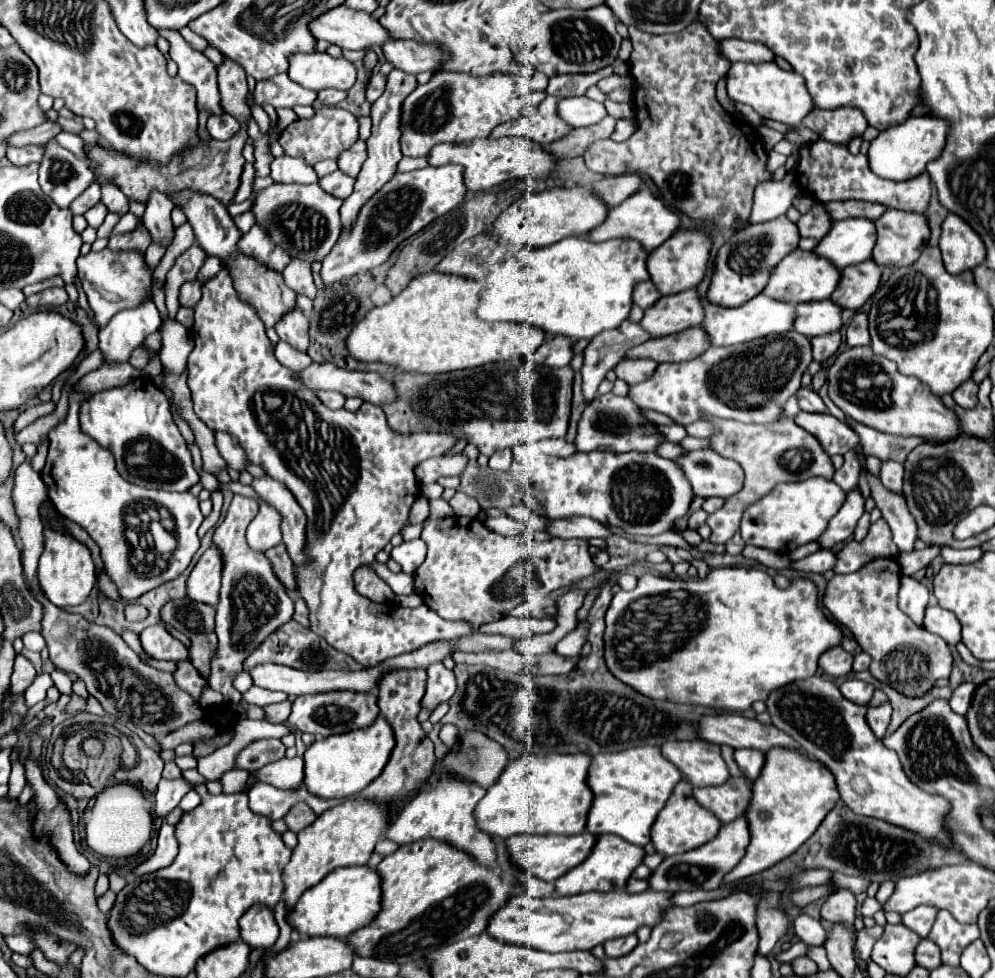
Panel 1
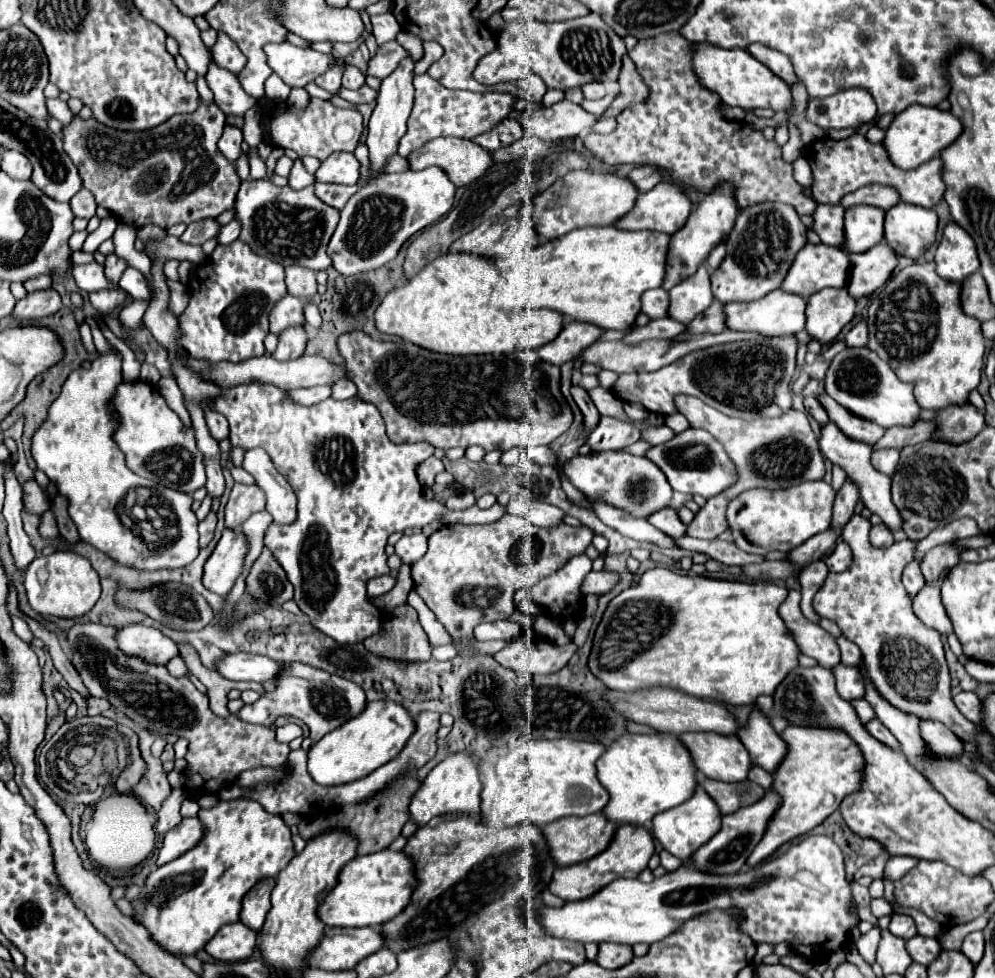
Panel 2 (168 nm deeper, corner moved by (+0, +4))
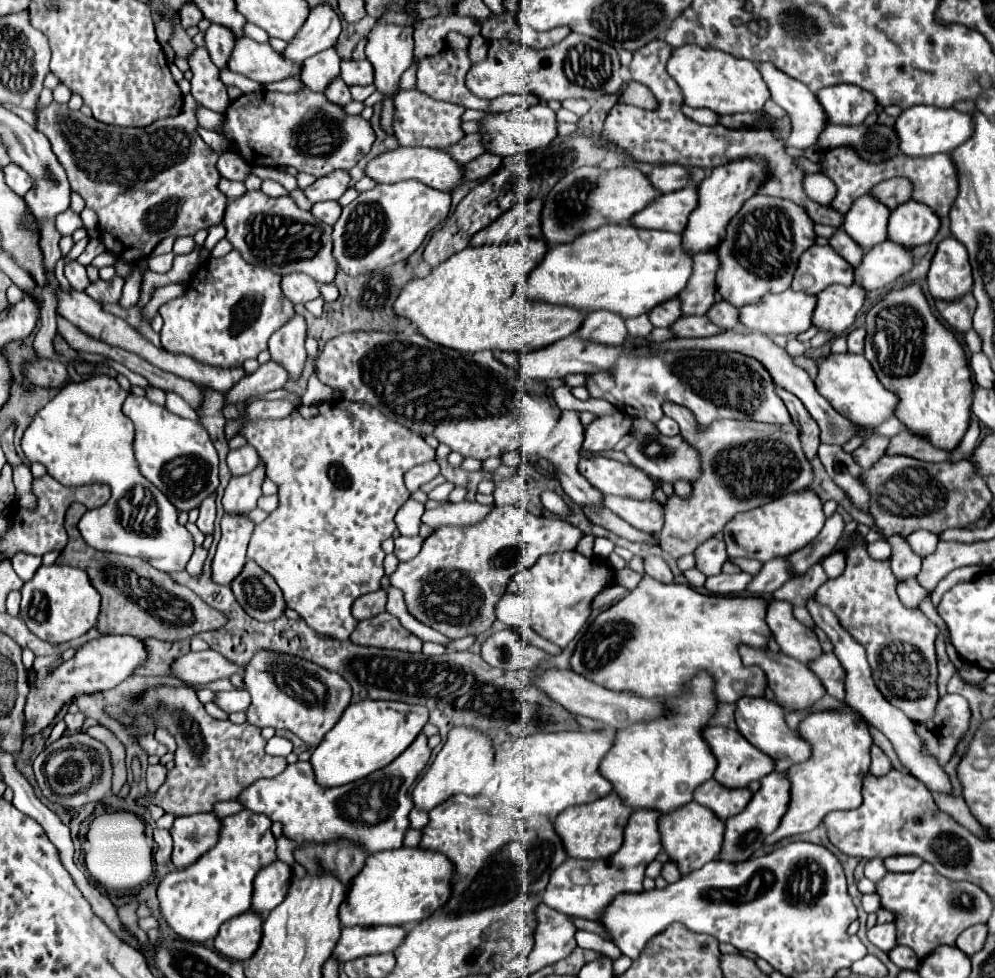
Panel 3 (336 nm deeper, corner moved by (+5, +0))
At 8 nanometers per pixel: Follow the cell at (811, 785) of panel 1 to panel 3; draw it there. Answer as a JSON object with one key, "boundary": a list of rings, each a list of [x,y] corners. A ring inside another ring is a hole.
{"boundary":[[[850,707],[844,711],[818,711],[804,717],[796,731],[810,745],[812,755],[808,761],[796,763],[786,771],[790,781],[790,805],[778,829],[764,839],[764,845],[816,829],[830,811],[856,809],[862,805],[862,777],[864,769],[866,773],[870,769],[872,745],[864,719]]]}

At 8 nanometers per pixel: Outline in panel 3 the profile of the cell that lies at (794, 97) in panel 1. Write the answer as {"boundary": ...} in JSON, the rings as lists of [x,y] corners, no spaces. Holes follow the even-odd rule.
{"boundary":[[[682,45],[674,49],[668,61],[668,73],[680,85],[684,103],[690,107],[708,107],[718,115],[762,111],[770,99],[770,89],[764,83],[758,67],[752,61],[736,59],[718,49],[702,49],[698,45]]]}

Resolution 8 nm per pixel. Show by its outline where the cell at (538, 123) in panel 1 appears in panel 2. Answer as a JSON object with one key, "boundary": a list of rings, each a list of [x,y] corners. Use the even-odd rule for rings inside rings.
{"boundary":[[[503,119],[499,125],[495,125],[491,131],[481,133],[473,137],[473,143],[487,151],[497,151],[501,147],[511,145],[513,141],[523,137],[523,129],[519,129],[519,123],[515,119]]]}

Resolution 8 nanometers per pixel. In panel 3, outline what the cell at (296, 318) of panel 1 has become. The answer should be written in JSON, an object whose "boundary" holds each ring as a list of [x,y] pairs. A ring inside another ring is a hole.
{"boundary":[[[268,361],[264,365],[258,367],[258,371],[254,371],[252,375],[248,375],[246,379],[242,379],[238,385],[234,385],[234,389],[230,389],[230,393],[226,393],[226,403],[246,403],[248,397],[252,395],[260,395],[272,389],[280,389],[286,383],[286,369],[282,369],[282,365],[276,365],[276,361]]]}

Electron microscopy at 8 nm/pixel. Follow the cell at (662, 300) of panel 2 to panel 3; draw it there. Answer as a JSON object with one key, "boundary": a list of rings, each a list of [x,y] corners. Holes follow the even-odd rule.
{"boundary":[[[670,299],[670,301],[664,301],[662,305],[656,305],[648,317],[652,321],[654,327],[668,327],[670,323],[674,323],[678,317],[680,317],[680,301],[678,299]]]}

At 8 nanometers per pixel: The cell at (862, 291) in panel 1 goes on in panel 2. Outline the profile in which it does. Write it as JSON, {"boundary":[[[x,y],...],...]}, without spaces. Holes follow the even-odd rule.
{"boundary":[[[879,243],[865,253],[851,253],[849,257],[851,273],[847,289],[855,299],[879,289],[897,267],[897,253],[885,243]]]}

